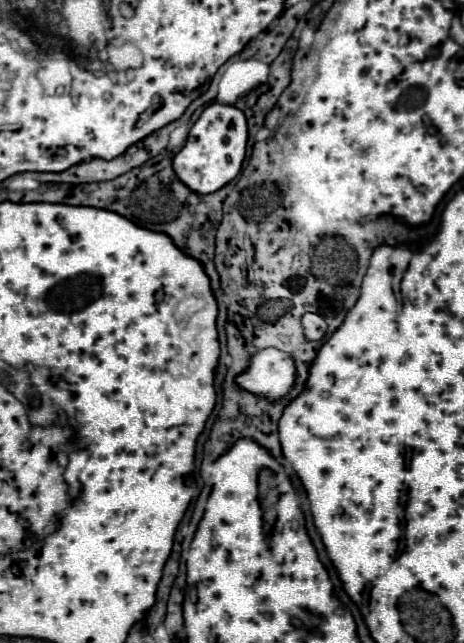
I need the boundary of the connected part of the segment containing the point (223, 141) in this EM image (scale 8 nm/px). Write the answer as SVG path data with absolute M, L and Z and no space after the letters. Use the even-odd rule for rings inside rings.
M212 103L202 111L198 121L190 129L186 145L174 155L174 173L194 193L214 193L240 173L246 155L246 141L248 127L244 113L232 105Z

